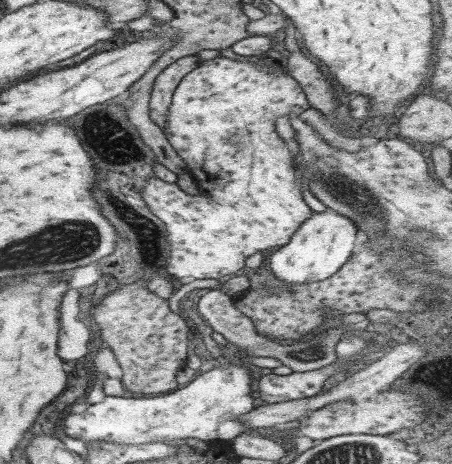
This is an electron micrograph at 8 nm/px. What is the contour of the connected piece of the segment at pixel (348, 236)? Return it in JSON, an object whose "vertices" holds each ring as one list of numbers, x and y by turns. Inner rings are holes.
{"vertices":[[325,209,325,212,312,212,290,236,287,244,278,247,276,251,269,255,269,275,273,276,275,280,283,283,299,284,308,282,317,282,325,280,337,274,340,268,345,264,345,261,350,257,353,250,358,243,358,228,350,218,343,215,338,215,334,210]]}

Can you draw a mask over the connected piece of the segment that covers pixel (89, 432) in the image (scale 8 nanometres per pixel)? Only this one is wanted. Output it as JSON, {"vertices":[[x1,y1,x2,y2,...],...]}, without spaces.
{"vertices":[[244,365,215,366,203,374,193,377,185,388,175,388,163,396,155,398,115,398,105,396,98,404,87,405,82,413,71,412,64,418,65,436,83,441,83,446,99,443,115,445,139,445,146,443,180,443,182,439,194,438,205,442,231,442,241,432,248,429,238,422,237,417,255,408,251,394,251,371]]}

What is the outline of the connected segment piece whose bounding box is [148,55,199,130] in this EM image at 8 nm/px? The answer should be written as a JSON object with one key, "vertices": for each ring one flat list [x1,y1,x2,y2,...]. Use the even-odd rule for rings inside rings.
{"vertices":[[196,55,177,59,175,62,163,67,163,70,154,78,148,102,149,116,161,130,166,121,167,107,174,88,181,80,181,77,191,72,198,63,199,60,196,58]]}

